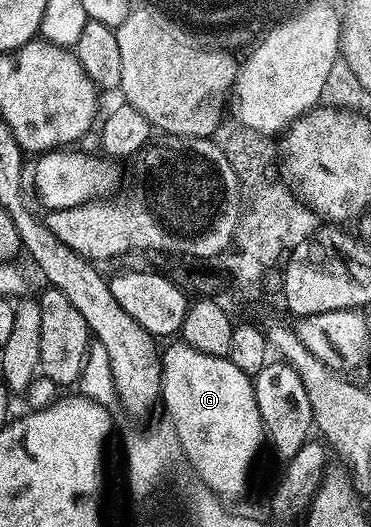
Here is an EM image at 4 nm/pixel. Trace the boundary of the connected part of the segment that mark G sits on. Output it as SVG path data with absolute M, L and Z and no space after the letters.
M176 343L161 353L163 362L162 408L167 408L169 424L176 428L184 453L211 486L235 493L243 484L243 473L259 445L263 420L252 378L233 367L227 357L205 355L193 347Z

